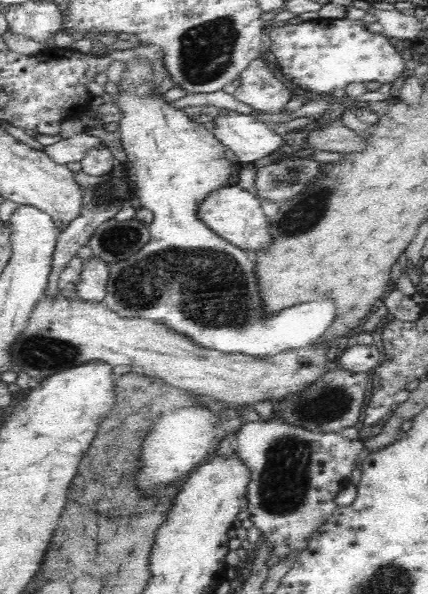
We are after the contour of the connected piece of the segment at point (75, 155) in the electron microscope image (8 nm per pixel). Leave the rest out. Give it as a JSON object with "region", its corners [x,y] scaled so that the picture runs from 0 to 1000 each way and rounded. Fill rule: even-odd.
{"region":[[[194,221],[168,231],[110,244],[103,253],[129,273],[154,278],[166,273],[187,273],[201,251],[227,242],[245,242],[245,239],[227,229],[203,227]]]}

